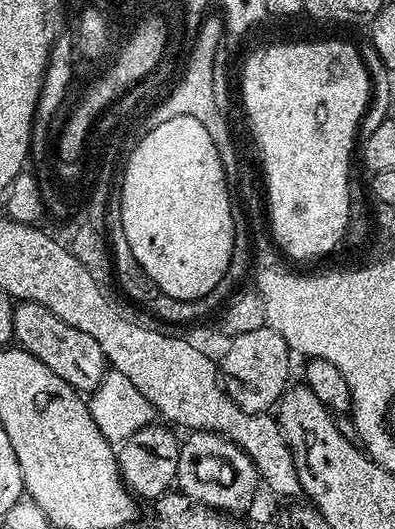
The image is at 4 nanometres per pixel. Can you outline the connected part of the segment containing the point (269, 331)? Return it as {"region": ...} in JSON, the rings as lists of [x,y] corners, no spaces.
{"region":[[[268,326],[232,337],[229,350],[221,361],[221,380],[227,394],[250,414],[270,411],[289,382],[289,353],[291,347],[284,337]]]}

